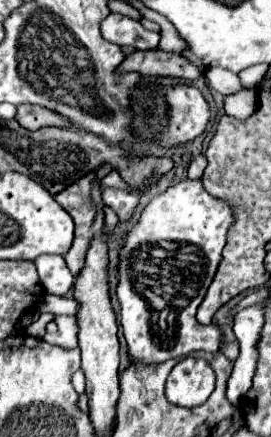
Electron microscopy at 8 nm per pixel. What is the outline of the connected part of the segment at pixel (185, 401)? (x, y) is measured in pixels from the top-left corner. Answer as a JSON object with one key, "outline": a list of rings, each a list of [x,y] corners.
{"outline":[[[202,358],[180,360],[166,380],[166,398],[184,408],[200,406],[214,390],[212,366]]]}

